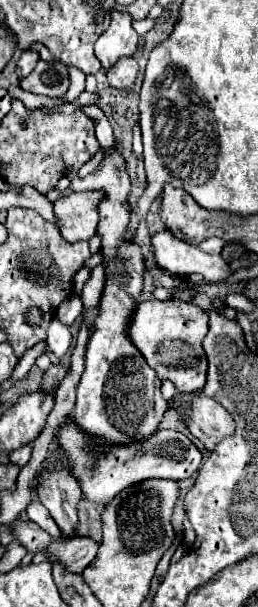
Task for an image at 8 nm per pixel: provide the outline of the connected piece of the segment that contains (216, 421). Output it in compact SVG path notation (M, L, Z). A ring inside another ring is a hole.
M203 392L193 398L189 394L177 394L171 402L175 408L177 402L191 402L193 410L189 410L189 432L211 452L223 438L235 434L235 420L233 416L213 398L205 396Z

